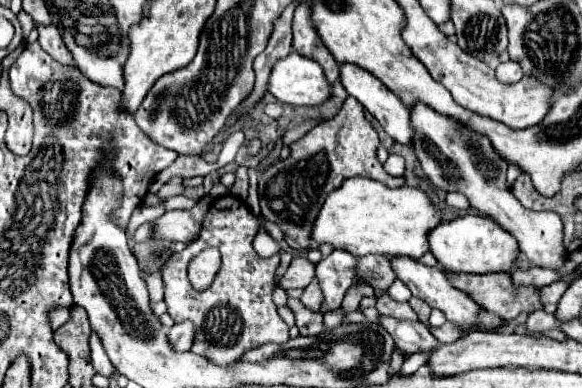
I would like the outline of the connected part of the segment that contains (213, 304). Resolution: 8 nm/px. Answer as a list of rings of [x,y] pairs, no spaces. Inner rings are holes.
[[[231,195],[219,197],[213,201],[213,207],[205,217],[199,239],[187,245],[181,253],[171,255],[161,271],[165,281],[167,313],[175,323],[191,321],[195,325],[191,353],[203,355],[219,367],[231,367],[237,363],[237,359],[241,359],[241,355],[245,355],[245,351],[261,347],[263,343],[289,341],[289,327],[283,323],[281,315],[277,313],[277,305],[273,303],[279,255],[269,259],[257,255],[253,249],[257,227],[255,215],[241,199]],[[207,247],[217,247],[221,251],[221,271],[217,271],[213,283],[207,289],[195,291],[187,277],[187,269],[191,259]]]

